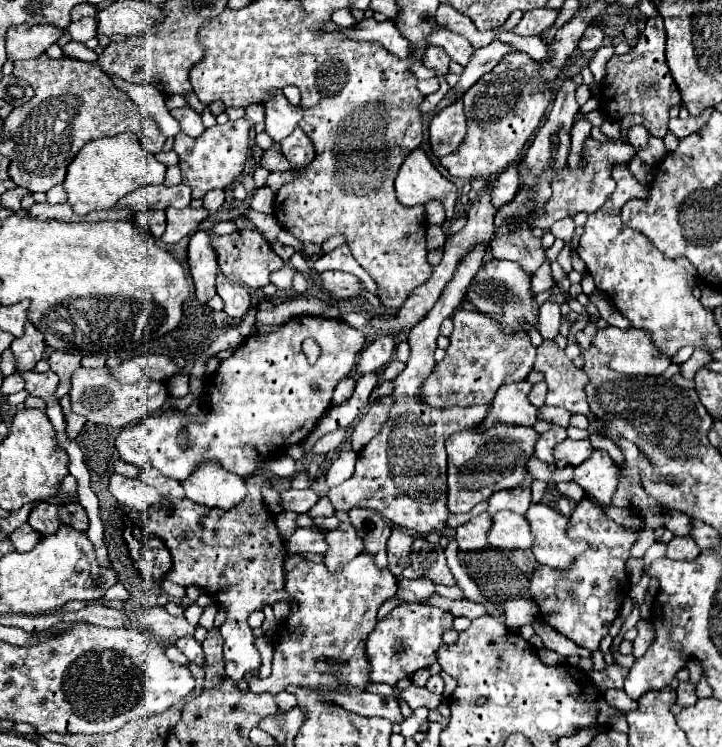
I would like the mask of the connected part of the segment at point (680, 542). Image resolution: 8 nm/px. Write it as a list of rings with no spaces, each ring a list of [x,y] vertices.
[[[676,536],[668,542],[668,550],[666,550],[666,558],[670,560],[694,560],[700,554],[700,548],[696,546],[696,542],[690,536]]]

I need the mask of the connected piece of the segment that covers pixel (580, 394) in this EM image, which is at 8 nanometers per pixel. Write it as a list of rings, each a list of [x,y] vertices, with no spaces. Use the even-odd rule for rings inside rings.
[[[542,342],[542,346],[538,346],[538,358],[536,358],[534,370],[544,372],[544,376],[546,376],[546,384],[548,384],[546,404],[548,406],[562,406],[572,414],[584,414],[590,422],[588,432],[600,432],[600,426],[596,426],[596,416],[592,418],[592,410],[590,410],[586,394],[584,394],[584,386],[588,384],[588,376],[584,374],[584,370],[576,368],[570,358],[566,358],[564,350],[558,348],[556,342]]]

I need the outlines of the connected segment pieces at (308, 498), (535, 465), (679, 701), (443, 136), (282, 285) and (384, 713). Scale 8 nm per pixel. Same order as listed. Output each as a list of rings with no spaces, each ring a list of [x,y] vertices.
[[[288,488],[288,490],[280,492],[280,506],[284,510],[292,510],[296,514],[308,512],[316,502],[318,502],[318,496],[312,492],[312,488],[306,488],[306,490]]]
[[[534,456],[528,460],[528,472],[542,482],[570,482],[572,480],[572,470],[570,466],[566,468],[552,468],[552,466],[544,466],[544,462],[538,462]]]
[[[680,682],[678,688],[676,688],[676,702],[672,704],[672,714],[678,714],[680,710],[688,708],[688,706],[694,706],[696,704],[696,692],[694,692],[694,686],[690,682]]]
[[[456,98],[450,106],[440,110],[430,120],[430,148],[436,158],[454,152],[466,136],[466,116],[462,110],[462,100]]]
[[[286,262],[280,270],[276,270],[276,272],[272,274],[270,282],[276,284],[280,290],[288,290],[288,288],[292,288],[292,276],[294,276],[294,272],[296,272],[296,270]]]
[[[324,692],[322,698],[336,702],[338,706],[356,712],[360,716],[380,716],[380,718],[388,718],[390,722],[402,722],[404,716],[400,714],[398,708],[398,700],[394,696],[378,696],[378,694],[370,694],[370,692],[360,692],[356,696],[344,694],[344,692]]]

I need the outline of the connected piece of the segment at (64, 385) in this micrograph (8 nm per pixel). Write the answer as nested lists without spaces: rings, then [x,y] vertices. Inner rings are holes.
[[[52,352],[52,356],[48,358],[48,364],[50,364],[50,370],[58,374],[60,382],[58,382],[58,388],[56,388],[56,398],[60,400],[64,394],[68,394],[70,390],[70,378],[72,378],[72,372],[76,368],[80,368],[80,356],[76,354],[68,354],[68,352]]]

